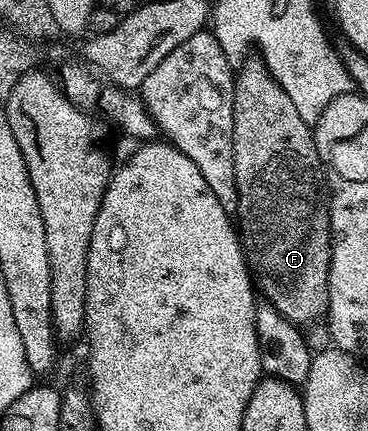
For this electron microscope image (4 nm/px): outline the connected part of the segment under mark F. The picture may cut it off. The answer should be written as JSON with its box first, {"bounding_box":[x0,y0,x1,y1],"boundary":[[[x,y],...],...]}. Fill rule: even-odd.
{"bounding_box":[233,60,331,325],"boundary":[[[246,60],[243,69],[236,74],[235,93],[233,97],[233,137],[235,144],[233,145],[233,165],[237,173],[237,209],[234,214],[237,216],[237,230],[239,238],[243,244],[243,253],[247,261],[247,266],[254,272],[254,280],[257,282],[258,290],[261,292],[262,298],[271,306],[277,309],[277,313],[281,313],[288,321],[296,325],[304,325],[303,323],[315,323],[324,318],[327,313],[327,302],[329,301],[329,265],[331,264],[331,209],[329,206],[329,192],[325,182],[323,173],[323,162],[315,148],[315,132],[312,124],[307,123],[301,117],[301,113],[297,113],[297,105],[293,105],[293,101],[289,101],[289,93],[285,93],[285,89],[281,89],[280,83],[269,74],[268,69],[264,66],[262,60],[255,61]],[[263,131],[283,131],[279,135],[279,139],[283,144],[280,147],[266,147],[263,142],[266,141],[267,135]]]}

